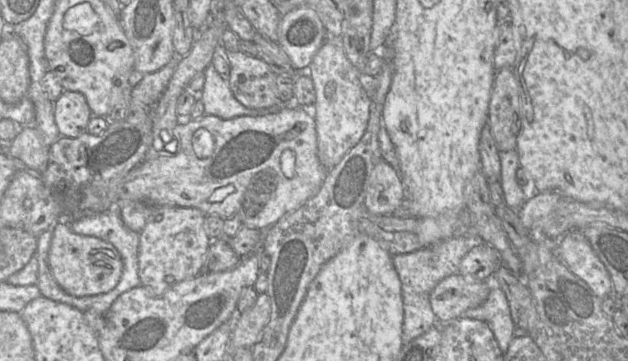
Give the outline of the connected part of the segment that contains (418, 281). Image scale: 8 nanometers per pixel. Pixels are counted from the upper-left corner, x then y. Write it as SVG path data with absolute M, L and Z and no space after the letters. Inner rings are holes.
M474 233L450 238L434 246L425 247L408 253L393 255L392 261L401 283L403 300L402 343L406 344L421 336L439 320L432 312L430 294L444 278L457 274L460 263L465 255L478 244L483 243Z

